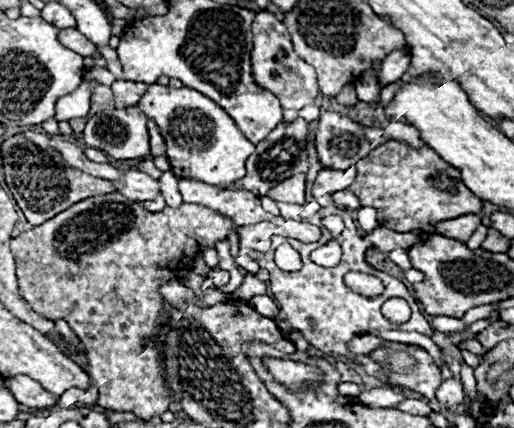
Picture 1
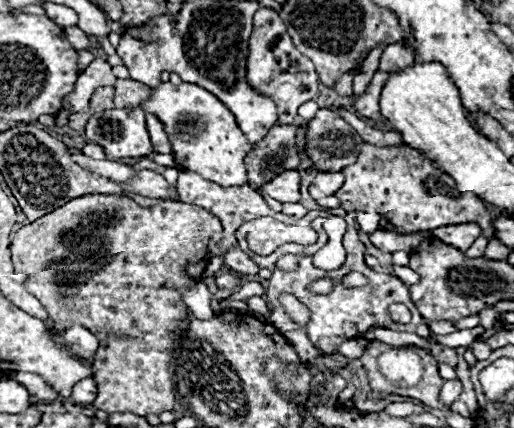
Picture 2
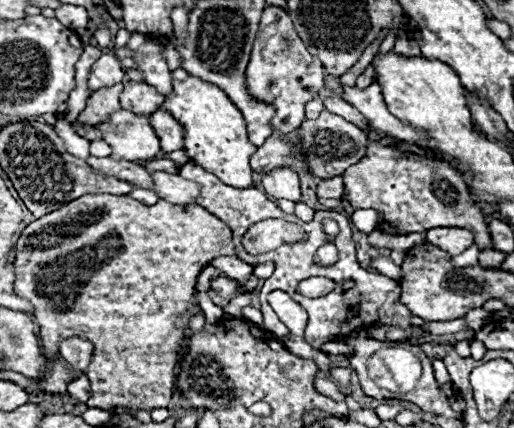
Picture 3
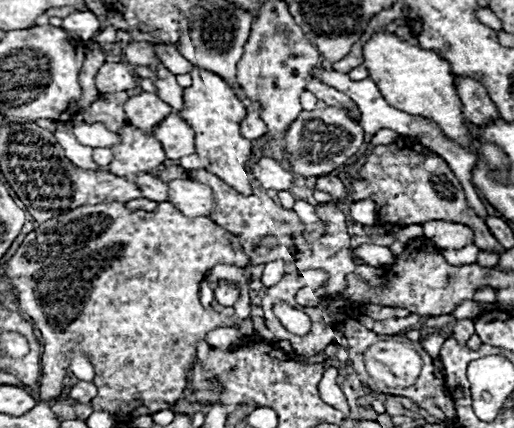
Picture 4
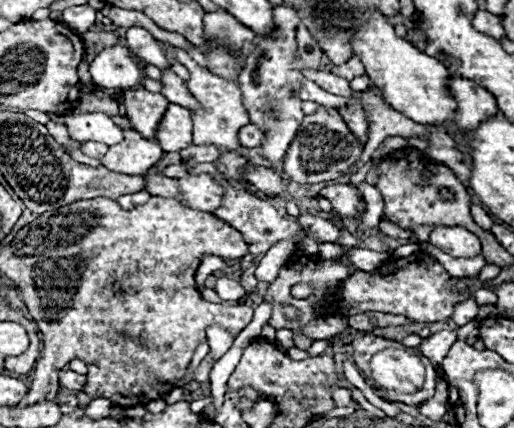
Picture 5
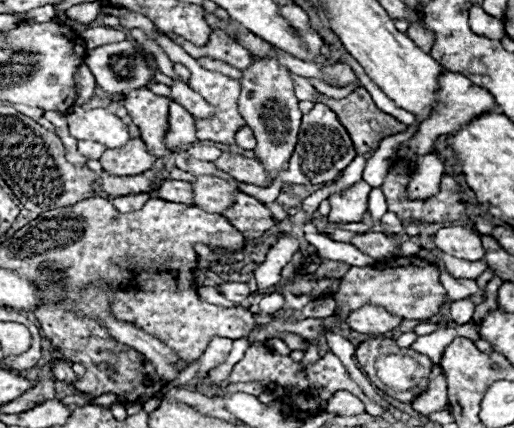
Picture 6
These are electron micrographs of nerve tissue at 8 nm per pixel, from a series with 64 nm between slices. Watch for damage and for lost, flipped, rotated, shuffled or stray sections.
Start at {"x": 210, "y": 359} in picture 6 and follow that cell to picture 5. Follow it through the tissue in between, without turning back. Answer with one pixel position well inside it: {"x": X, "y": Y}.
{"x": 220, "y": 341}

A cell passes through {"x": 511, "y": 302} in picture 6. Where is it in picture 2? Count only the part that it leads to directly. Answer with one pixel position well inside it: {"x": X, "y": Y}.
{"x": 450, "y": 288}

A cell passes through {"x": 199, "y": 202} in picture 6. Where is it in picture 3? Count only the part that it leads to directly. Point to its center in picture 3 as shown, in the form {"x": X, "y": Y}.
{"x": 169, "y": 186}

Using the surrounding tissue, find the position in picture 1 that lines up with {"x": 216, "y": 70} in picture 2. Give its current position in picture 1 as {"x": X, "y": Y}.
{"x": 217, "y": 73}

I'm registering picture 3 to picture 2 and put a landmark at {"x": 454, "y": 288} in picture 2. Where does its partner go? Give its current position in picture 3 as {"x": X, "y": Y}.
{"x": 448, "y": 289}

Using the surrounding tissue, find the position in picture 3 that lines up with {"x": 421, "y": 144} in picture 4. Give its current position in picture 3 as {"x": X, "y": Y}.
{"x": 425, "y": 151}

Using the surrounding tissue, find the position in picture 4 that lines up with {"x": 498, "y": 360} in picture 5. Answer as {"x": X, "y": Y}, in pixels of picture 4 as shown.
{"x": 494, "y": 353}

